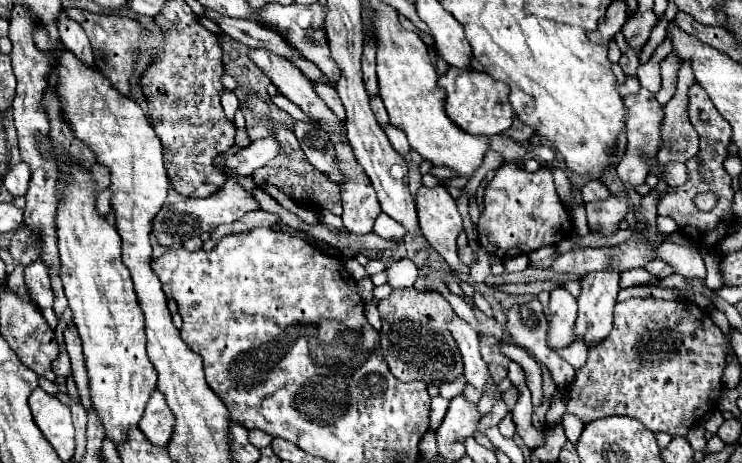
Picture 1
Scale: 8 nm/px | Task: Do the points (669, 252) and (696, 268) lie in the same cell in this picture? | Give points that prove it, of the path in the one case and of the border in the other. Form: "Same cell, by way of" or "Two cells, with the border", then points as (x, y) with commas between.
Same cell, by way of (683, 258)

